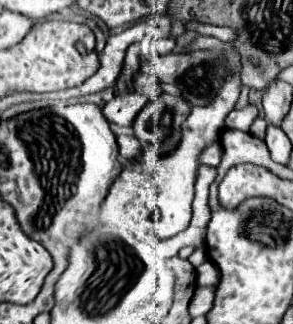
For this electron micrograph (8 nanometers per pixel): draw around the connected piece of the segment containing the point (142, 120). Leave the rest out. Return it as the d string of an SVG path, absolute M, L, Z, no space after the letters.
M164 93L162 97L148 101L144 109L138 113L132 125L134 137L140 145L154 145L160 153L172 153L180 139L180 125L190 115L190 103L182 97L172 97Z

